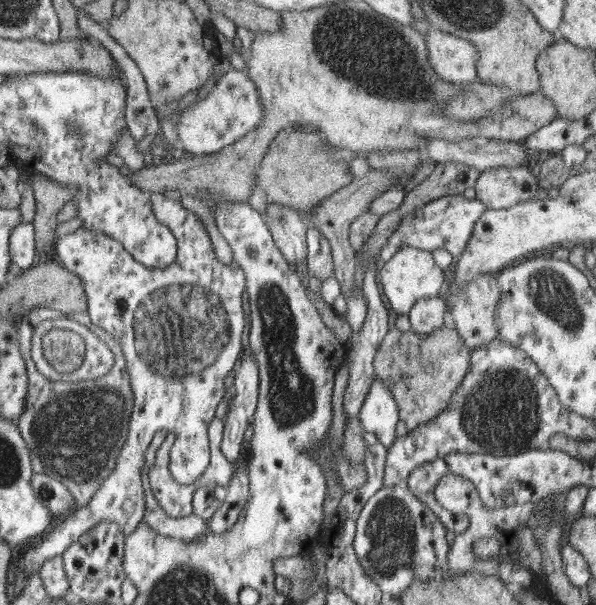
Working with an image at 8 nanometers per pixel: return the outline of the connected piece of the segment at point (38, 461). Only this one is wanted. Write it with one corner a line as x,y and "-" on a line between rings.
44,307
33,308
25,313
17,326
21,355
28,368
28,392
27,408
17,418
20,425
21,435
32,454
33,470
57,480
65,485
68,491
74,496
76,506
84,508
90,504
90,500
97,495
102,488
101,484
112,474
114,467
121,458
122,447
126,444
126,437
129,434
129,418
133,412
134,394
132,382
129,380
128,361
124,355
121,344
108,331
101,329
92,323
94,333
106,344
109,344
114,353
114,366
108,375
99,379
87,380
74,383
70,378
62,377
60,380
52,380
37,368
37,361
33,360
32,348
34,338
34,324
40,322
40,314

